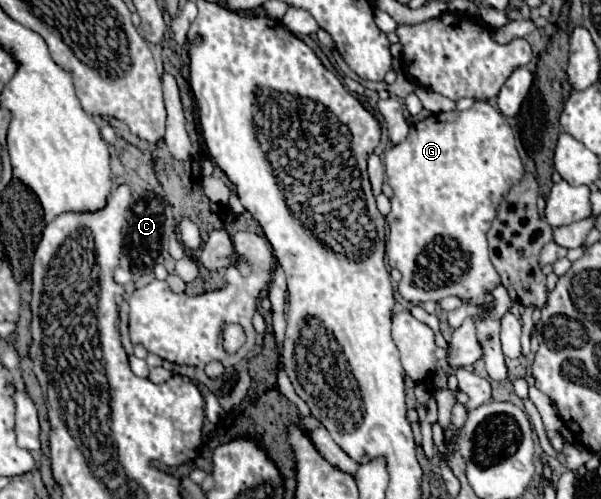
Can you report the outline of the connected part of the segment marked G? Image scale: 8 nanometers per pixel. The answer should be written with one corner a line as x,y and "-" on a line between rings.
476,100
474,106
464,112
452,110
432,114
426,120
412,124
404,142
386,150
384,166
388,184
394,190
392,210
386,216
386,224
390,226
386,258
390,268
400,270
402,274
398,284
400,296
412,304
422,304
426,300
438,302
444,296
458,296
468,298
474,304
490,306
492,296
486,294
486,290
494,288
500,282
500,276
488,258
486,232
504,194
520,182
524,172
516,152
512,128
500,110
488,102

